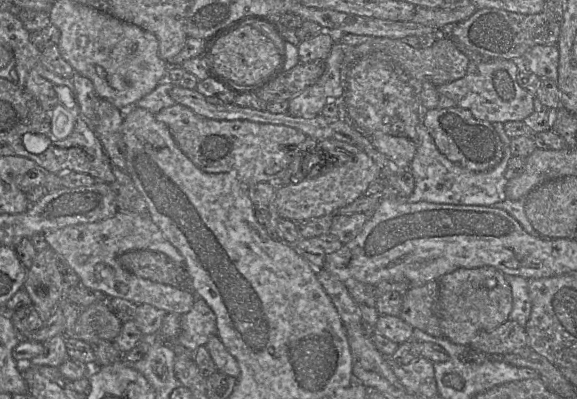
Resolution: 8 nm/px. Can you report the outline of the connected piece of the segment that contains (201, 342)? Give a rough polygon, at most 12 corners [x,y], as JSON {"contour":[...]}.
{"contour":[[202,298],[181,316],[170,344],[189,352],[218,336],[216,315]]}

